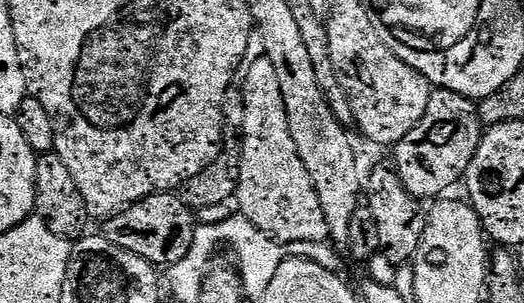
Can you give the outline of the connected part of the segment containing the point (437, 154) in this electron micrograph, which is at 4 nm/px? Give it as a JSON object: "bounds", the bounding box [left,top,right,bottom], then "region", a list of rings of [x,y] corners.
{"bounds":[393,86,480,202],"region":[[[439,86],[432,91],[421,122],[417,122],[417,126],[394,145],[393,168],[408,195],[419,202],[431,202],[450,193],[447,191],[466,177],[467,167],[469,162],[473,162],[473,154],[477,154],[480,139],[478,103]]]}

